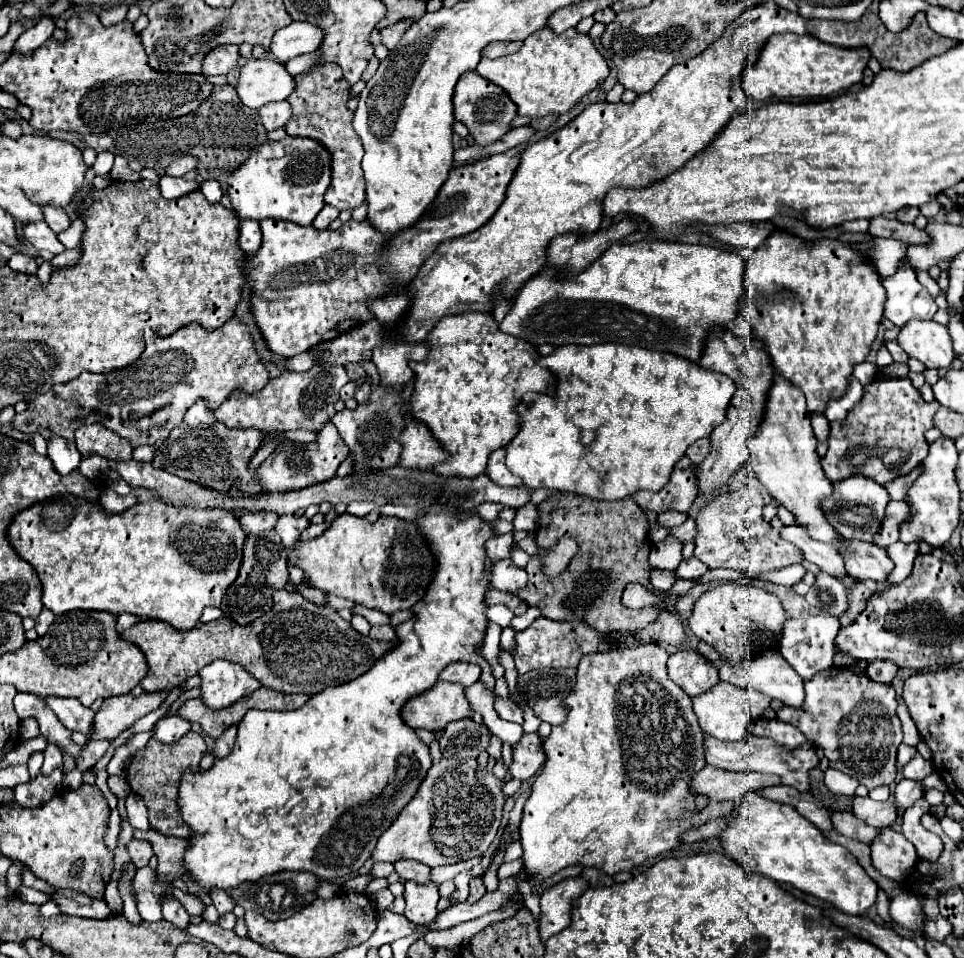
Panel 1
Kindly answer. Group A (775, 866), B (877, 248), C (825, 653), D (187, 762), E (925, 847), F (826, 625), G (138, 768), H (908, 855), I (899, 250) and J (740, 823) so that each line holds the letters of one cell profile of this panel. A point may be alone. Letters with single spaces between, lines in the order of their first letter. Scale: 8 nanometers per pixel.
A J
B I
C F
D G
E
H

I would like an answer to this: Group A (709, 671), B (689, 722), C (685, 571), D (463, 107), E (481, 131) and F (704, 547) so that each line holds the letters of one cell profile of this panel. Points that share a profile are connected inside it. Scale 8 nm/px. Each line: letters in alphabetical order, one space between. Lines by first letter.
A
B
C
D E
F

